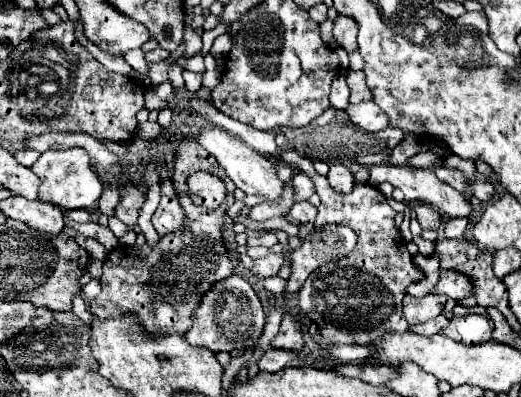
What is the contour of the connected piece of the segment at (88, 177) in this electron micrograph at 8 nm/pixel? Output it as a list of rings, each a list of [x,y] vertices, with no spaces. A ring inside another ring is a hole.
[[[70,148],[70,150],[62,150],[62,152],[48,150],[36,160],[32,170],[42,180],[38,198],[44,202],[58,204],[64,210],[90,208],[90,206],[94,206],[94,202],[100,198],[100,194],[104,190],[102,180],[98,178],[98,174],[94,172],[92,164],[90,164],[90,156],[82,148]]]

